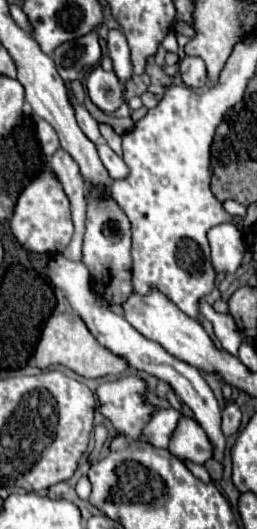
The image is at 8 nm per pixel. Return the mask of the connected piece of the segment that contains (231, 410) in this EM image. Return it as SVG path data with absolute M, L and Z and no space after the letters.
M231 400L225 408L223 408L223 422L221 422L221 430L225 436L231 436L239 430L239 424L241 424L241 412L239 412L239 406Z

